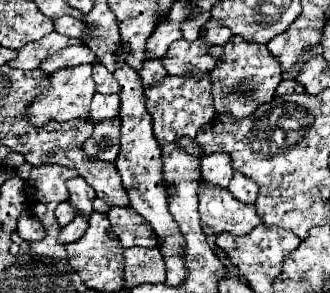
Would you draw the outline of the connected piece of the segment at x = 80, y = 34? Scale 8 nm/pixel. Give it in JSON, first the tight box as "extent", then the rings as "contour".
{"extent":[55,16,87,40],"contour":[[[63,16],[63,18],[55,18],[55,32],[65,34],[65,36],[75,36],[81,40],[87,40],[87,28],[83,28],[83,22],[73,18],[73,16]]]}

